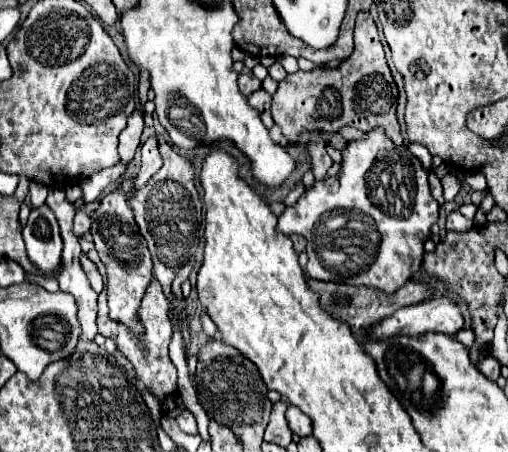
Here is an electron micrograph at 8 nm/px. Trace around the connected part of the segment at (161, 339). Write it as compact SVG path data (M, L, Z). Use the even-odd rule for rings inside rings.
M92 248L88 252L88 256L94 260L94 264L98 266L98 271L104 280L104 290L98 295L98 313L96 323L98 326L98 333L105 338L112 338L116 341L116 345L119 351L126 354L126 358L132 362L132 366L136 368L136 374L141 383L148 389L152 390L160 400L164 396L170 396L176 392L176 366L172 364L170 356L168 356L168 344L170 344L170 336L172 336L172 326L170 326L170 320L168 320L168 300L164 296L164 290L160 288L160 282L156 278L152 278L152 284L148 284L146 288L146 294L144 294L144 300L140 304L138 310L138 317L145 327L145 334L143 337L144 345L147 349L146 352L140 348L136 343L134 335L128 330L128 328L117 323L109 318L108 304L107 304L107 276L106 269L102 260L98 258L98 252Z

